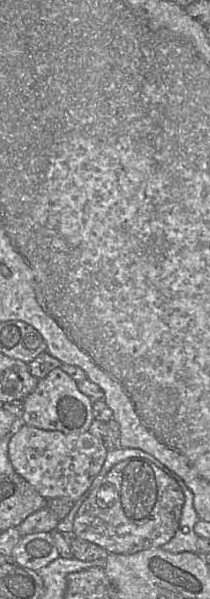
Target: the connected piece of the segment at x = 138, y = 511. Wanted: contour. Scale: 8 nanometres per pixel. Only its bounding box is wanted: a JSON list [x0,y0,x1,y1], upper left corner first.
[73,458,184,554]

